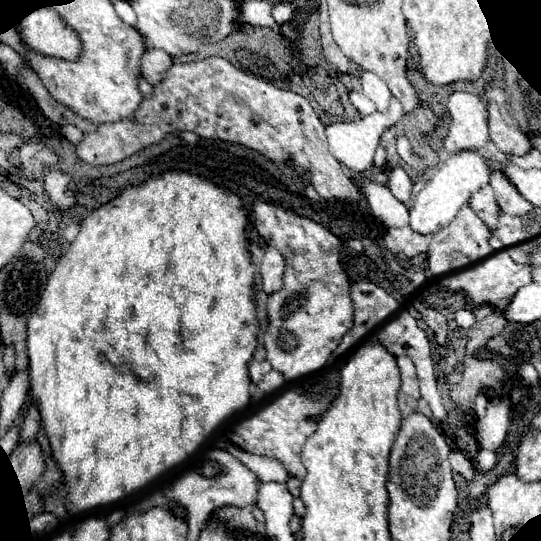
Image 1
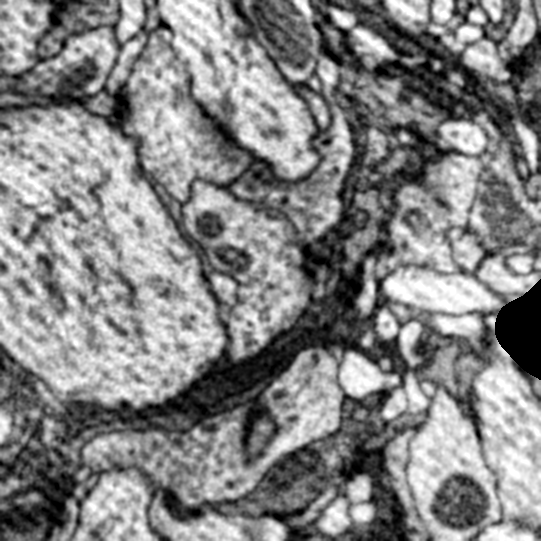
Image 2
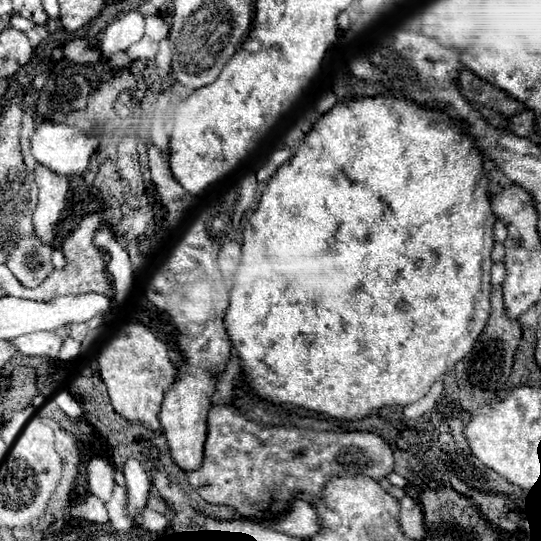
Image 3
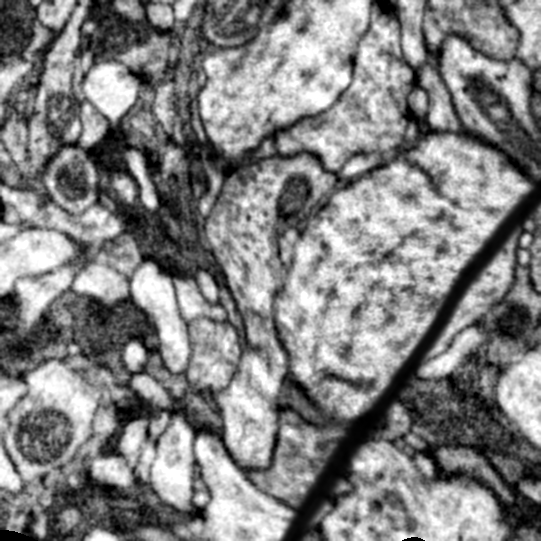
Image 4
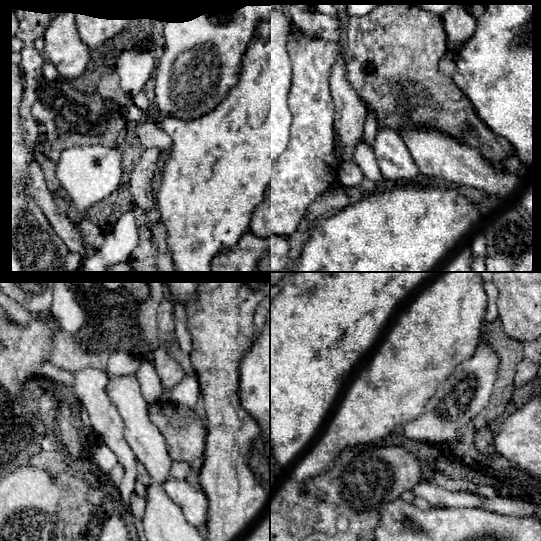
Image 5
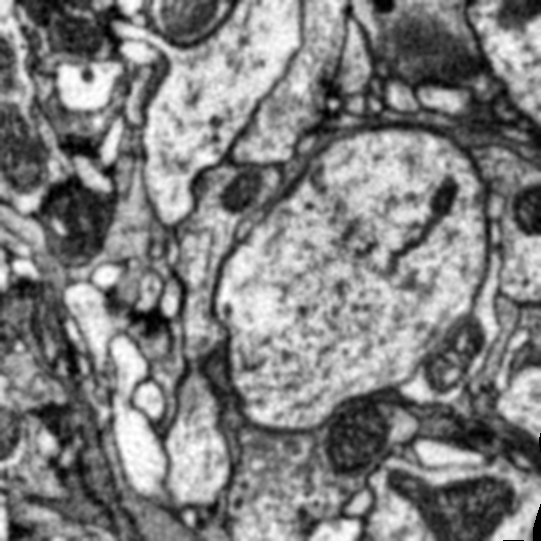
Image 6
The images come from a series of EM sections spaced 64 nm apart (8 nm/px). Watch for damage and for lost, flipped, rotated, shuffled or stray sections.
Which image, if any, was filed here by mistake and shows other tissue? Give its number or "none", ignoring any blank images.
none

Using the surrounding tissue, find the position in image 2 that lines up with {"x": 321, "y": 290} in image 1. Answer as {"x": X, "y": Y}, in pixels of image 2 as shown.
{"x": 264, "y": 261}

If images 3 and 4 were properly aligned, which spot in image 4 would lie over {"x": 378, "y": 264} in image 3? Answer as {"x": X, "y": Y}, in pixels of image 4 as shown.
{"x": 453, "y": 263}

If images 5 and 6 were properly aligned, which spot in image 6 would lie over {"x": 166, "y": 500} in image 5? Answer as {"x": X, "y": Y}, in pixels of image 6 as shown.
{"x": 134, "y": 406}

